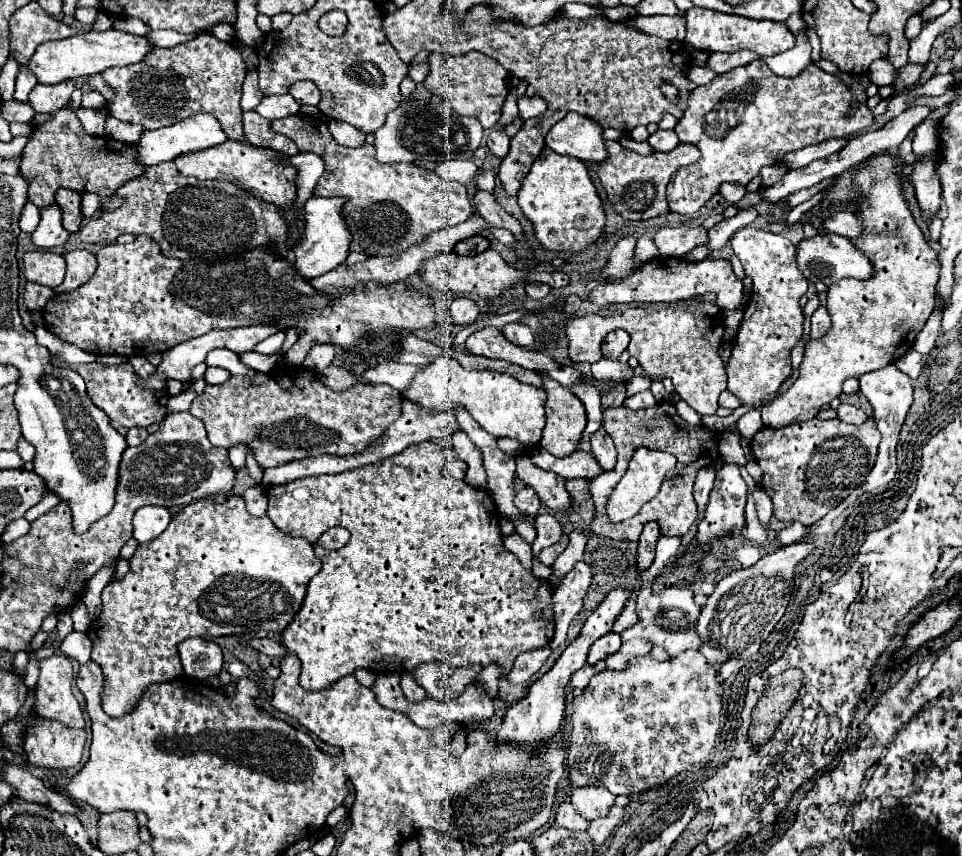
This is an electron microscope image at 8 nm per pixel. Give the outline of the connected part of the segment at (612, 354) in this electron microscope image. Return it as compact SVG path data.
M613 330L603 340L603 356L607 358L619 358L623 350L627 350L629 334L625 330Z

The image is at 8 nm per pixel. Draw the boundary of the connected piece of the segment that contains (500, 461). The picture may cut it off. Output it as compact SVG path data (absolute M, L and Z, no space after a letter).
M455 408L457 418L465 434L477 444L477 448L483 452L483 464L487 470L487 492L491 494L497 510L507 516L525 516L519 510L515 510L513 504L513 476L515 476L515 456L503 454L497 446L497 438L487 434L465 408Z

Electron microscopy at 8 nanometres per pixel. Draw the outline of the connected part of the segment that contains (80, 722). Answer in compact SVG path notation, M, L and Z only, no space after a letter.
M53 654L50 658L41 660L33 712L41 718L59 720L69 728L83 728L85 720L71 692L71 680L73 668L68 657Z

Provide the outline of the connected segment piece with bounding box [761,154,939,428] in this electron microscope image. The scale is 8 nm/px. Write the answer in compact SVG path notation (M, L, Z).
M877 154L867 158L867 168L857 172L857 190L859 190L859 220L863 222L863 236L855 238L855 246L863 250L873 262L875 262L875 278L869 278L867 282L859 280L843 280L835 286L829 286L827 290L827 310L831 314L833 326L827 332L827 336L819 340L811 340L805 348L803 362L799 366L799 378L793 382L793 386L783 392L773 402L765 404L761 408L763 424L769 428L783 428L791 424L793 420L807 420L817 416L823 404L829 404L833 398L839 398L841 386L845 378L849 376L861 376L871 370L879 370L887 364L893 364L897 358L901 358L915 342L915 336L925 326L927 318L931 316L931 310L935 308L935 278L939 276L939 262L935 258L935 248L925 242L923 232L915 224L899 186L899 166L895 164L893 156Z

